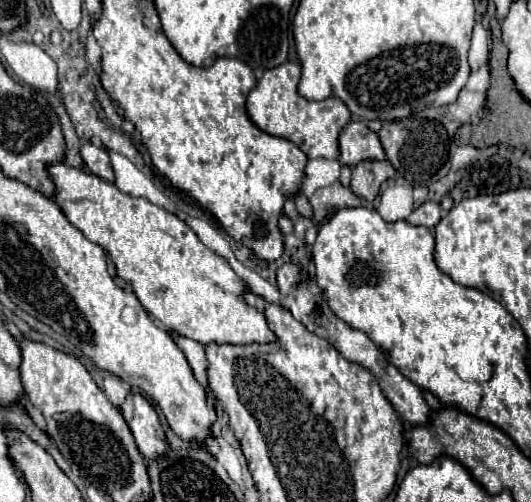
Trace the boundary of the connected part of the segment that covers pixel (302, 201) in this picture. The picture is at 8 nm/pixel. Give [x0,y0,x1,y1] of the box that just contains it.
[294,190,313,219]

